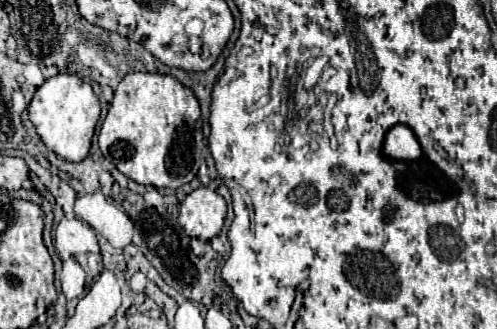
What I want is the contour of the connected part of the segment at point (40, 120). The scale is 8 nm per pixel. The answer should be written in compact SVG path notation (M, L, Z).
M58 74L36 90L28 112L30 122L50 152L68 162L82 162L88 156L92 136L100 120L100 102L90 84L74 74Z

